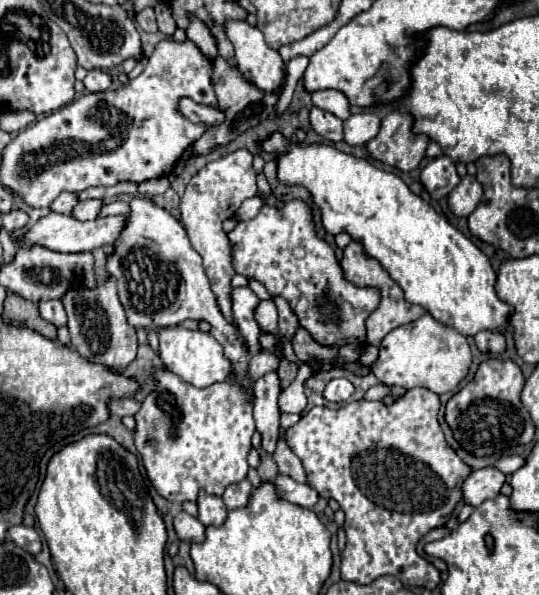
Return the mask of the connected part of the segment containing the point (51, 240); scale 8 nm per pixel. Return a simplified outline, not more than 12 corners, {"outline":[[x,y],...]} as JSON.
{"outline":[[50,212],[16,246],[90,252],[114,244],[126,216],[78,222]]}

